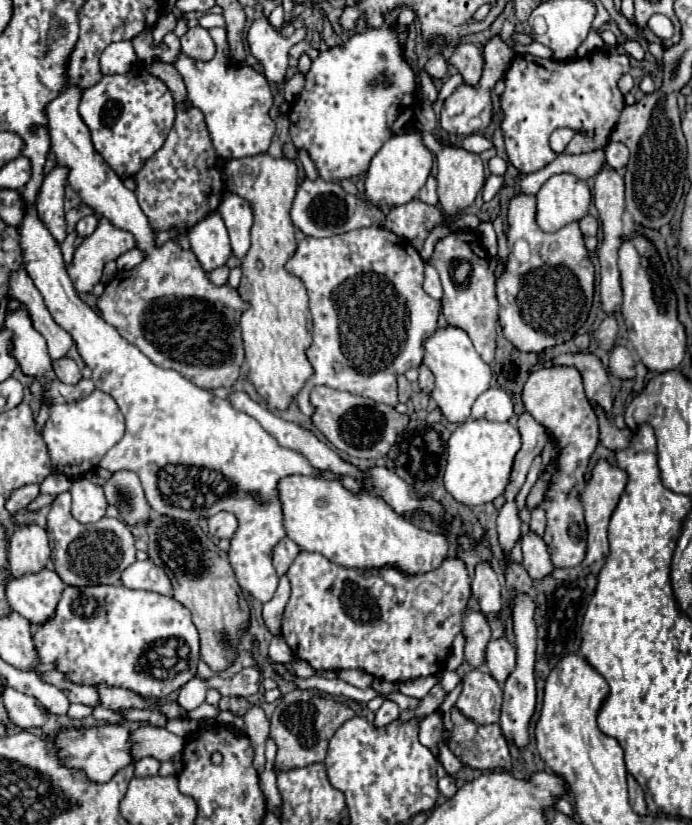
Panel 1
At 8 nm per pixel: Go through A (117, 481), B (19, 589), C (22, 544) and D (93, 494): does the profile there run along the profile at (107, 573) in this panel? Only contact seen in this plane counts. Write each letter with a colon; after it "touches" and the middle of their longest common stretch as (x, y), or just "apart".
A: touches (125, 523)
B: touches (59, 576)
C: touches (48, 542)
D: touches (75, 517)

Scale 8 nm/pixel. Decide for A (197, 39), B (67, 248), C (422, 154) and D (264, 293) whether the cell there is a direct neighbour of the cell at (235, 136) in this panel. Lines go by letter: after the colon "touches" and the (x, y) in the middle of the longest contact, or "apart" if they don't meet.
A: touches (198, 60)
B: apart
C: apart
D: touches (246, 156)

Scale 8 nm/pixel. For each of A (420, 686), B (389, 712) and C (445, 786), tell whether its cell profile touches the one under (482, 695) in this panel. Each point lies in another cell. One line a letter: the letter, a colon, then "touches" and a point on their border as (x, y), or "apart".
A: apart
B: apart
C: apart

